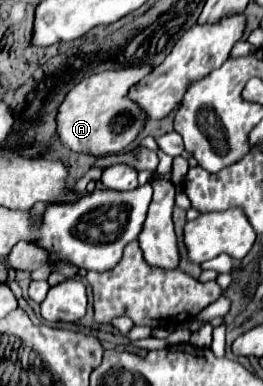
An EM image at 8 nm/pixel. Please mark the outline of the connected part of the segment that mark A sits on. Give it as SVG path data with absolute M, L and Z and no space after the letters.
M147 65L105 71L91 75L75 85L59 105L57 113L57 135L61 143L73 153L91 153L95 157L121 153L129 143L135 141L145 125L145 117L139 111L139 105L127 99L127 91L149 71L151 67Z

